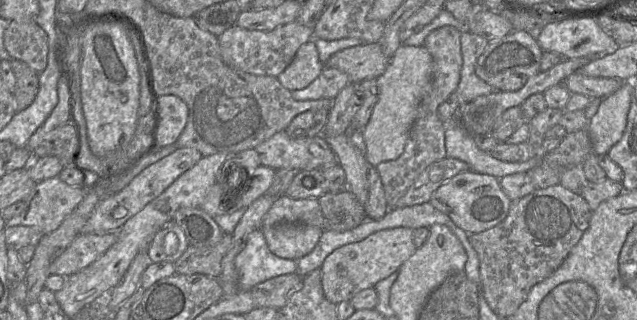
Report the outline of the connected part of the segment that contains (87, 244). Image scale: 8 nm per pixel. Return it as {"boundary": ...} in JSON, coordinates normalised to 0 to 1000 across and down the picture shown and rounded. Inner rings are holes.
{"boundary":[[[185,725],[124,731],[78,825],[78,859],[110,863],[140,831],[182,753]]]}

